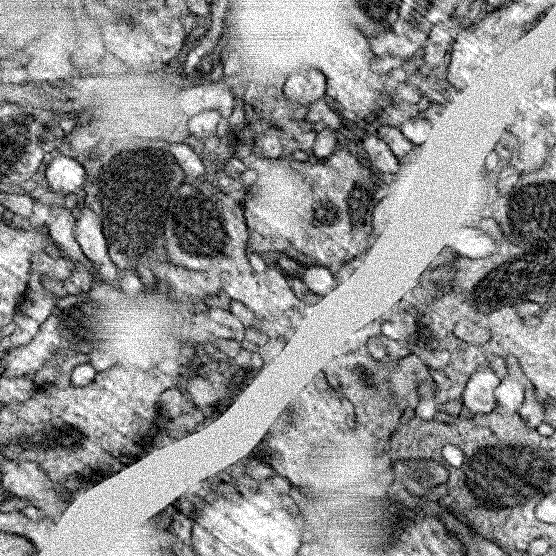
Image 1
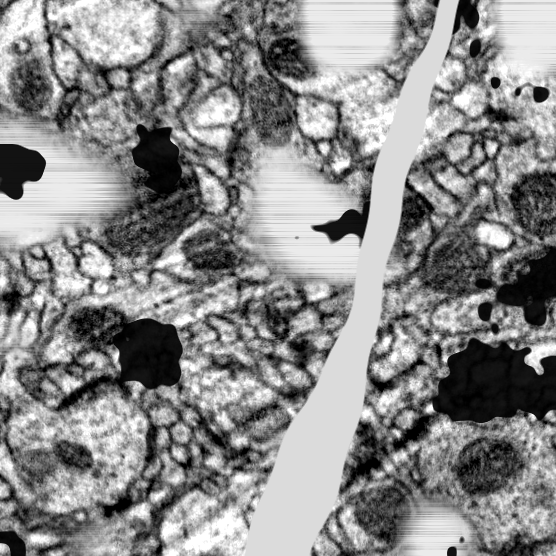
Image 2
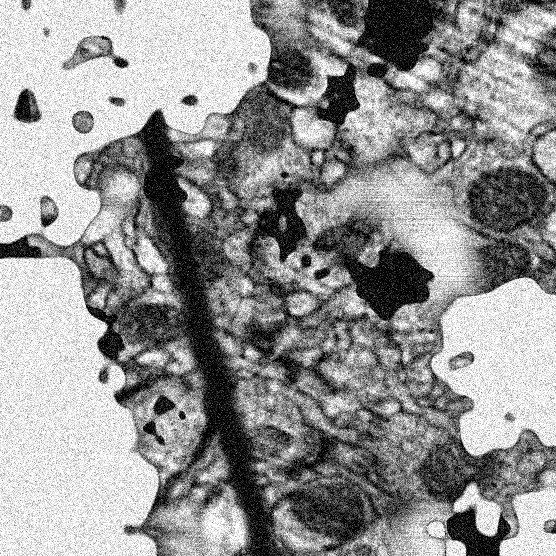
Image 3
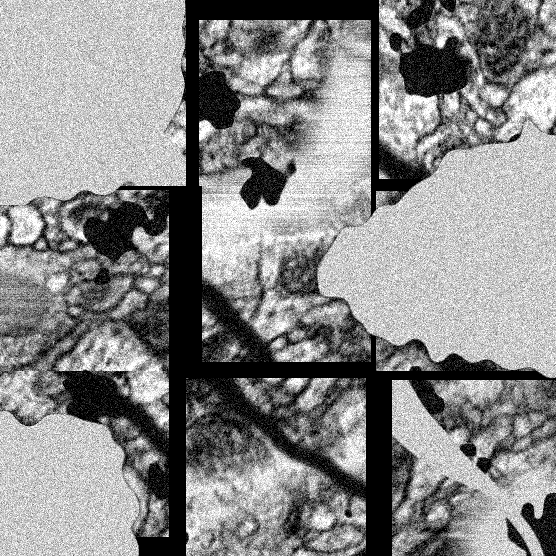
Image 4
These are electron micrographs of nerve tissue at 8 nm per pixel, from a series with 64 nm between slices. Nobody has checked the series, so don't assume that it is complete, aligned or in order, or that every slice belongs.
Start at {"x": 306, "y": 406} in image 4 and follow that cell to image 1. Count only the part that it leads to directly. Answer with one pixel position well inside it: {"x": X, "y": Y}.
{"x": 382, "y": 157}

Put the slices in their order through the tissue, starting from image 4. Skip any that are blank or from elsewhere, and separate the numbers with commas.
4, 1, 3, 2

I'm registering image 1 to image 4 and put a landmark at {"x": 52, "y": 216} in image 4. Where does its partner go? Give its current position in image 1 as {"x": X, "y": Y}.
{"x": 456, "y": 387}

